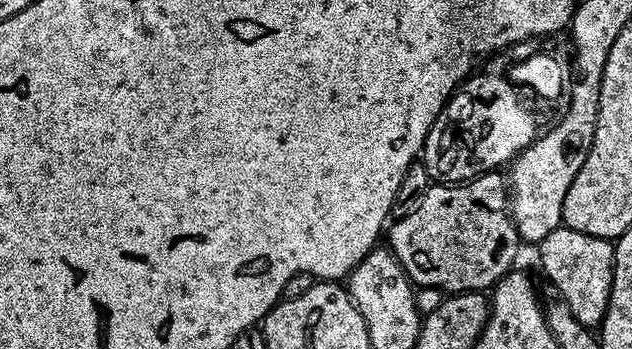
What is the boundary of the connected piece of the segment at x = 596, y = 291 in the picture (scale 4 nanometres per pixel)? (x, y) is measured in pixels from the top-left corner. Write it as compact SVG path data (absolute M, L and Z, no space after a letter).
M561 226L546 234L546 238L538 245L538 251L540 264L549 282L560 291L557 292L559 299L570 306L574 318L590 329L603 324L604 315L610 306L612 267L616 253L613 241Z

